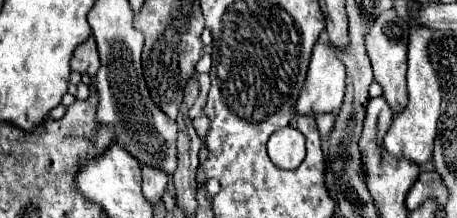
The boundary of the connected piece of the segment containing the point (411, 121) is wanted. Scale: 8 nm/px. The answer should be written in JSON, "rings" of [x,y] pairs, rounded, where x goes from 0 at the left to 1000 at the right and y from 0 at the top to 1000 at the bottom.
{"rings":[[[899,128],[895,156],[895,257],[891,257],[891,404],[895,404],[895,477],[877,523],[864,523],[851,606],[838,633],[842,688],[864,725],[891,725],[912,761],[930,771],[947,716],[947,651],[961,550],[961,477],[965,477],[965,404],[956,376],[956,339],[934,257],[934,193],[943,174],[943,138],[934,128]]]}

